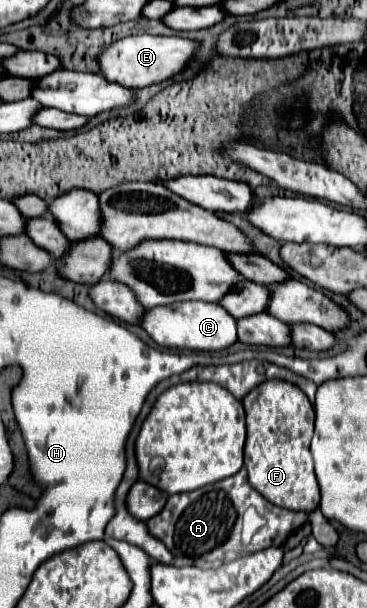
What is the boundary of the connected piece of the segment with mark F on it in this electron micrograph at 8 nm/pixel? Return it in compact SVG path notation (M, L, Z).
M279 379L261 383L243 399L247 415L247 441L245 441L245 469L249 483L273 505L311 513L321 499L315 465L309 451L315 423L315 409L305 399L305 393Z

